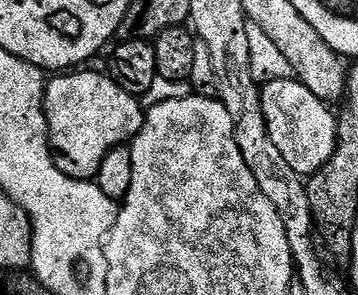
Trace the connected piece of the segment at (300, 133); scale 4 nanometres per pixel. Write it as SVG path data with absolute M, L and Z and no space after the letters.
M295 77L263 84L260 88L260 100L262 117L266 117L266 129L270 141L274 141L284 160L290 164L290 169L294 169L301 177L310 177L316 171L320 171L322 165L330 161L336 148L336 115L333 108L318 97L314 97L314 93L310 93L310 89L306 89L306 85L302 85Z

